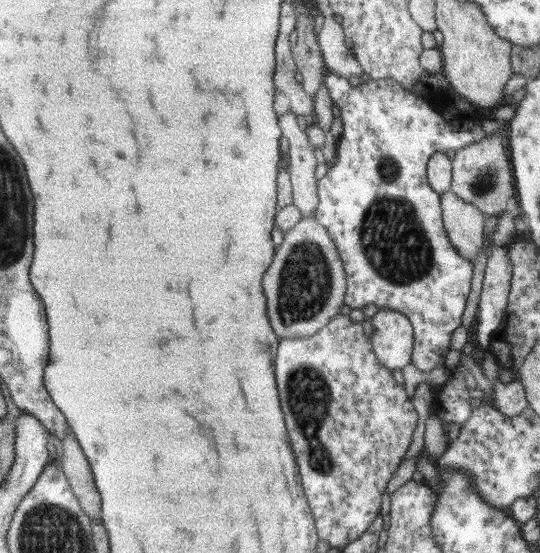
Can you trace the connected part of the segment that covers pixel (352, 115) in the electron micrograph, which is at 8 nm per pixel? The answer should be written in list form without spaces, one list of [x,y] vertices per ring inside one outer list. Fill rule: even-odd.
[[[328,72],[325,78],[325,85],[333,103],[339,107],[339,111],[341,112],[342,133],[337,139],[334,165],[327,170],[323,178],[318,180],[321,202],[316,211],[316,218],[322,225],[327,227],[329,234],[333,237],[334,243],[337,245],[338,251],[342,253],[342,261],[346,261],[346,281],[348,281],[345,296],[346,307],[350,309],[362,309],[367,305],[375,305],[378,310],[388,309],[405,314],[413,330],[411,362],[423,372],[433,367],[444,367],[443,361],[445,360],[444,356],[449,350],[448,342],[450,341],[450,334],[456,328],[461,327],[461,315],[470,292],[469,284],[472,278],[473,261],[468,262],[468,260],[464,260],[456,251],[456,248],[450,245],[441,220],[439,194],[432,191],[432,188],[427,184],[425,167],[428,158],[433,153],[445,154],[448,149],[456,152],[458,149],[482,139],[485,133],[475,119],[463,120],[463,123],[459,126],[458,123],[450,125],[449,121],[446,121],[443,116],[430,107],[428,100],[414,96],[411,92],[406,91],[397,81],[391,80],[390,78],[368,80],[360,86],[350,86],[345,77],[334,72]]]

